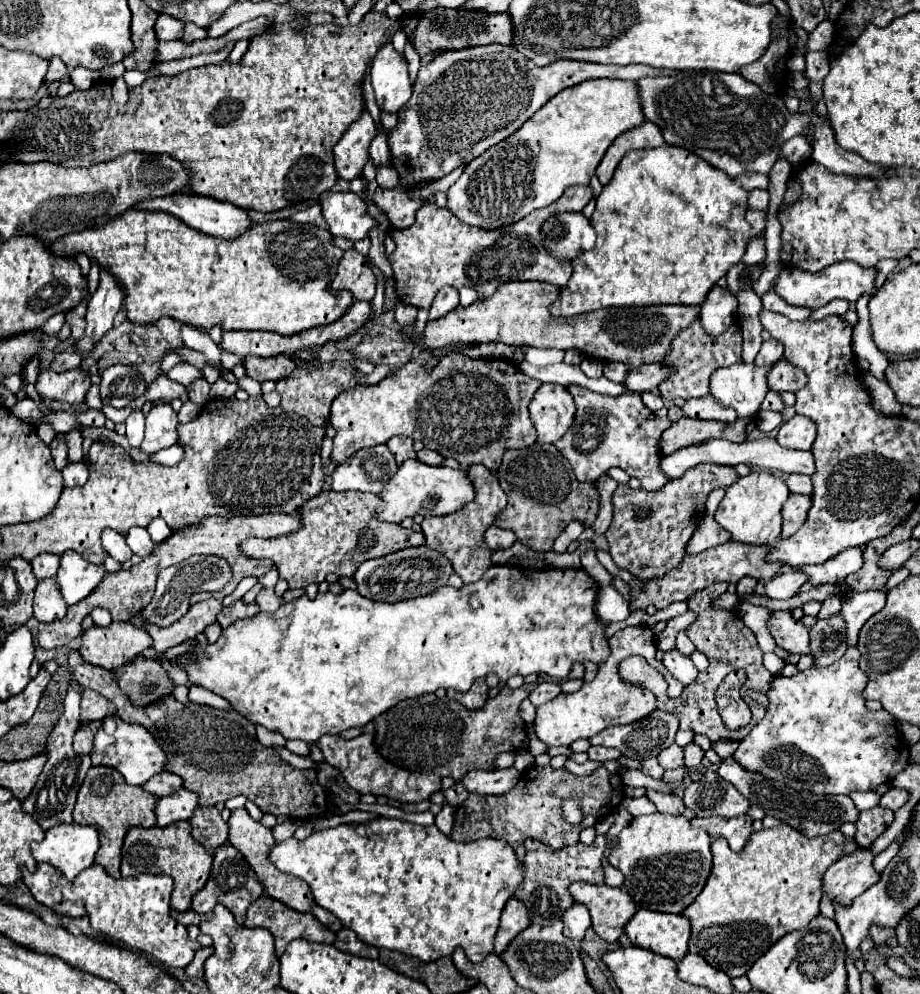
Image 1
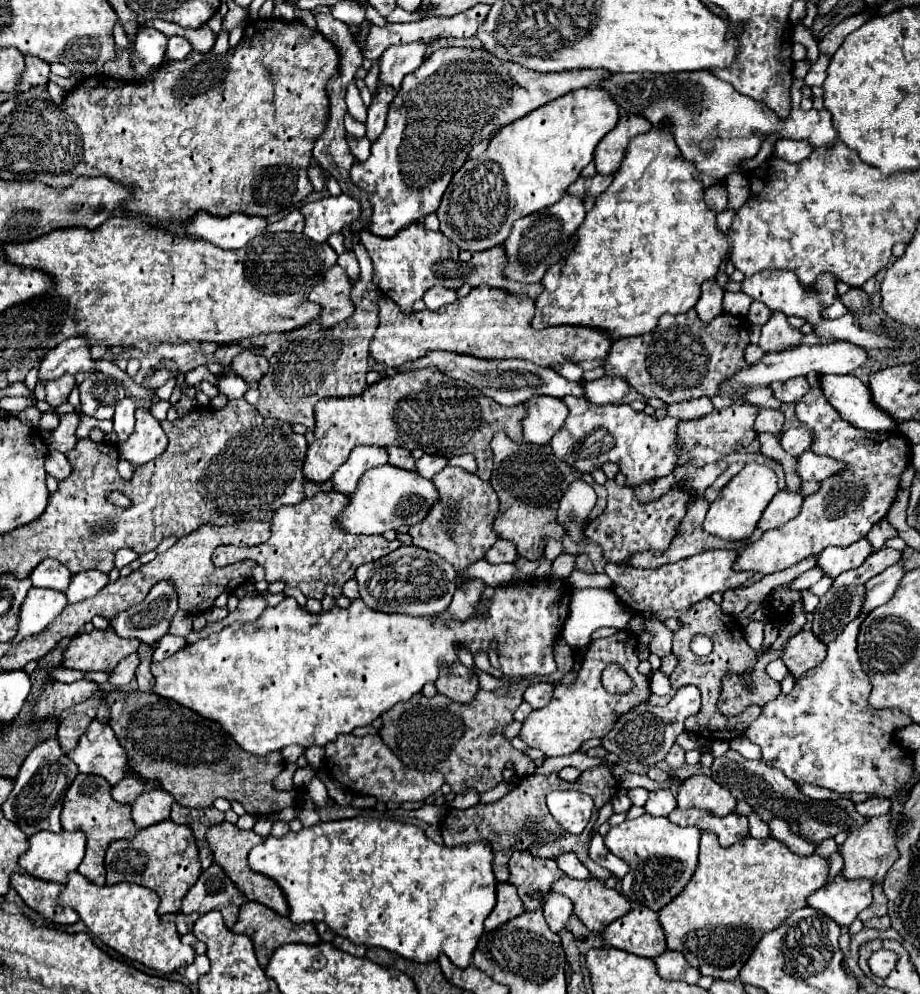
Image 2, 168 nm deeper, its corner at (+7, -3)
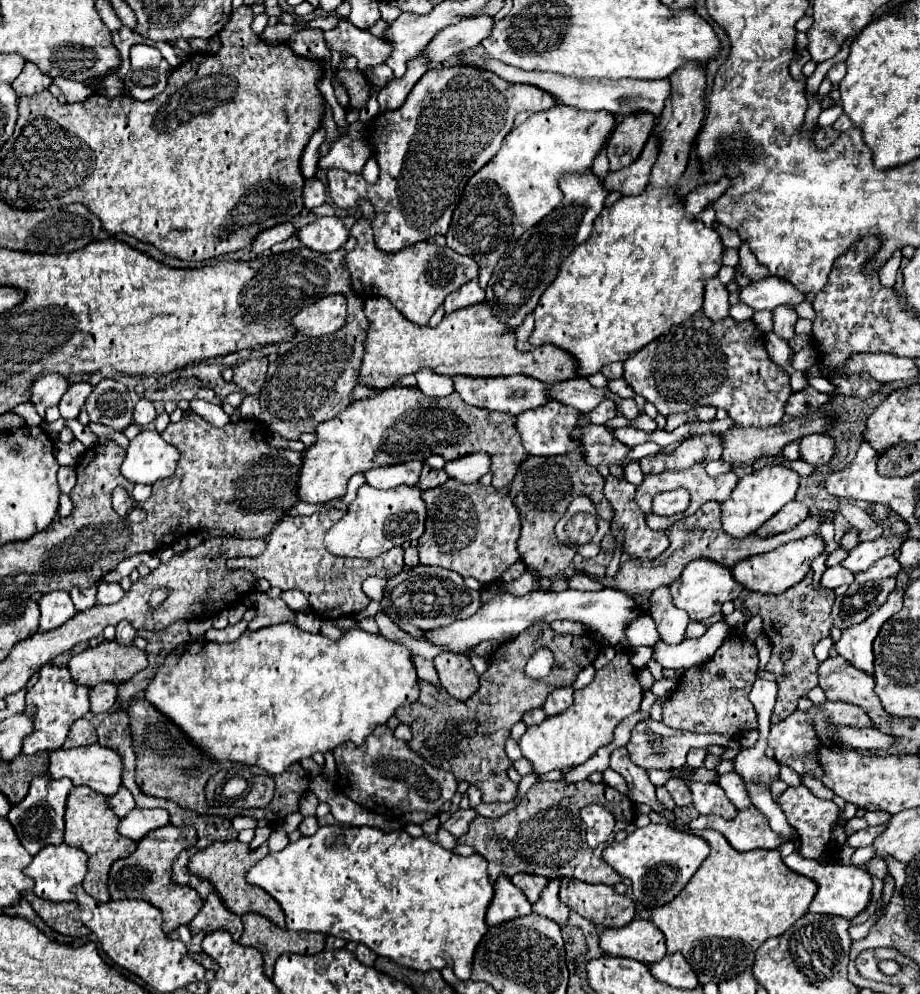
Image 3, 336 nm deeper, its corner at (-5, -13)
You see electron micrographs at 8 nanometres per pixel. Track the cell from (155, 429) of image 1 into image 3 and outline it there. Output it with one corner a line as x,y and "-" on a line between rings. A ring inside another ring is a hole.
143,430
129,442
121,474
135,484
155,484
175,472
177,460
177,450
165,444
157,430

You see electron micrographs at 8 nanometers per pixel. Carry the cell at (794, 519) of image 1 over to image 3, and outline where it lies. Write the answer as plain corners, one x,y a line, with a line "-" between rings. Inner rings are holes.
793,500
793,504
785,504
785,508
781,508
781,512
777,512
777,516
773,516
773,520
767,520
761,528
757,528
755,534
761,536
761,538
781,534
781,532
797,526
807,516
809,516
807,506

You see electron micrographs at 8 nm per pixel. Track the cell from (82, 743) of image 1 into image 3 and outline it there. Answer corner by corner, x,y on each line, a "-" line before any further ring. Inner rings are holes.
79,718
73,722
71,726
71,732
65,740
65,748
75,748
75,746
89,746
89,744
95,744
97,742
97,732
95,732
95,726
91,722
87,722
85,718

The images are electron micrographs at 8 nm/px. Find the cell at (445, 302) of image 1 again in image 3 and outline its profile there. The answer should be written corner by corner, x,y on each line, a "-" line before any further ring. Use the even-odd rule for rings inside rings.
471,280
467,284
463,284
459,290
455,290
453,294
449,294
443,302
445,306
445,312
453,312
453,310
459,310
459,308
465,308
465,306
473,306
473,304
481,304
485,300
485,292
481,290
479,286
479,280

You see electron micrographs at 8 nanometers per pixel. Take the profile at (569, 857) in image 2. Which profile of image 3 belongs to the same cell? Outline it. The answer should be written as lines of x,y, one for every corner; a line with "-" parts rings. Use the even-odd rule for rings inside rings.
551,880
551,882
543,888
539,900
533,904
533,912
535,912
535,914
541,914
541,916
545,916
545,918
555,920
559,926
565,926
571,908
565,906
565,904
559,900
559,896
557,896
557,892
559,892
559,882
561,882
561,880

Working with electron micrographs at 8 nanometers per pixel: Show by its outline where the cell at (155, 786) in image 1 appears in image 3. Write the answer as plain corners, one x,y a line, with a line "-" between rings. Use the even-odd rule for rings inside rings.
121,786
115,796
109,796
109,798
107,798
107,806
109,806
119,818
123,818
129,810
135,808
135,800
133,800
133,794
131,794
127,788

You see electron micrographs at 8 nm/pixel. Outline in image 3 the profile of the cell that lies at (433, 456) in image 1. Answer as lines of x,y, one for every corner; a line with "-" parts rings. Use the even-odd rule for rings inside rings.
473,452
459,460
451,460
445,464
445,472
449,472
451,478
461,482
477,482
483,474
489,472
491,460
485,452

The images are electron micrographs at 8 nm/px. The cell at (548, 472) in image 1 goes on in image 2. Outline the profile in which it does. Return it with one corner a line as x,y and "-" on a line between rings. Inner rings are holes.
497,432
491,440
491,450
495,466
489,482
501,500
501,510
499,516
495,518
493,528
501,538
515,542
519,556
527,560
537,560
543,554
545,538
563,540
567,532
565,526
557,522
557,510
559,510
559,500
567,492
571,482
575,480
589,482
597,492
597,504
589,514
589,522
605,510
607,502
605,486
593,482
591,474
577,474
569,464
565,464
551,452
551,446
533,446
527,442
515,444
507,438
507,434

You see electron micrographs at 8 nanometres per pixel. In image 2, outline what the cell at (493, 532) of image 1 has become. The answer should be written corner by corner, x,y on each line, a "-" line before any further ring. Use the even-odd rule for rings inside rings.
497,540
487,552
485,552
485,560
491,564
501,564
501,562
513,562
515,560
515,544
509,540

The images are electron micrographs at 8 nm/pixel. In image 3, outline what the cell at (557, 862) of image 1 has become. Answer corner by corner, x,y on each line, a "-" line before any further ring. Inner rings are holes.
515,874
511,878
511,882
523,890
523,894
527,896
527,900
533,904
537,900
537,896
541,894
541,888
545,888
545,884
549,880
541,878
541,876
529,876
529,874

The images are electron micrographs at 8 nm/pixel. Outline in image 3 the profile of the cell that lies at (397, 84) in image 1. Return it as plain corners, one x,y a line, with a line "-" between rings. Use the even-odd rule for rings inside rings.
481,14
473,18
463,18
459,24
443,28
425,48
425,54
431,56
431,62
443,62
457,52
467,52
481,44
493,28
493,16

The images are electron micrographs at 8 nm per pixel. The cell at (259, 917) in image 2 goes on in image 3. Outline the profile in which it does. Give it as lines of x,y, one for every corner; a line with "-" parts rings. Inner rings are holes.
245,914
243,918
243,934
241,944
253,946
263,954
263,968
265,976
273,976
275,958
281,954
319,954
325,946
325,936
309,932
309,938
301,936
299,932
289,932
277,928
273,922
265,920
265,916

